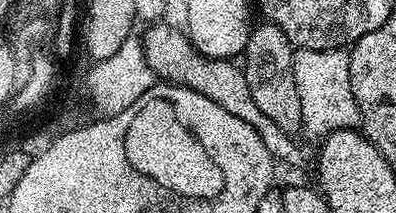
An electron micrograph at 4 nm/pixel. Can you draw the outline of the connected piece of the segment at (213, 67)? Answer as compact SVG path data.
M166 21L152 23L141 36L143 53L146 61L156 74L156 77L170 83L177 83L199 94L205 94L213 102L225 108L229 114L241 118L246 125L253 126L258 130L258 136L269 151L271 160L275 164L276 179L284 187L301 186L308 187L309 170L300 148L293 142L294 137L287 133L272 119L267 119L265 114L257 107L257 102L249 91L249 84L245 80L244 72L240 65L231 60L211 60L202 56L196 50L191 39L184 31L179 31L165 24Z

